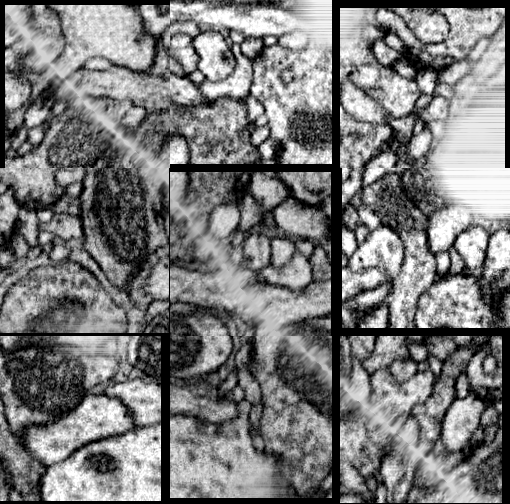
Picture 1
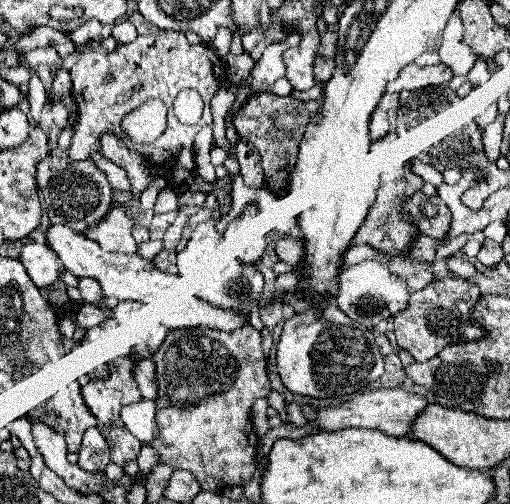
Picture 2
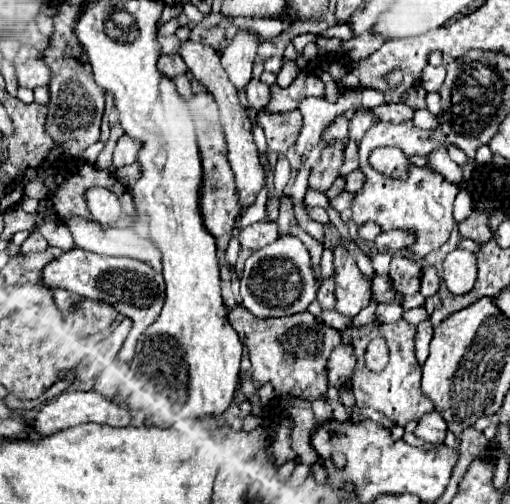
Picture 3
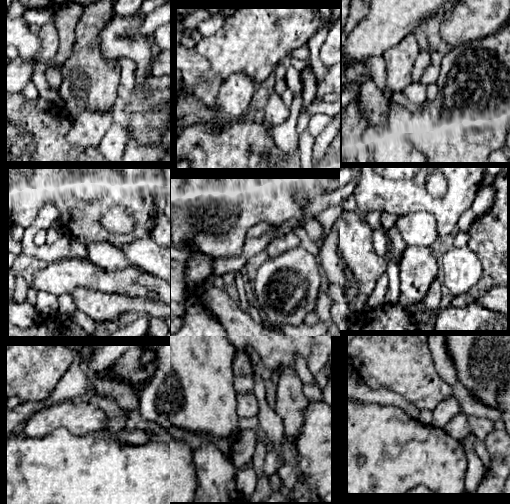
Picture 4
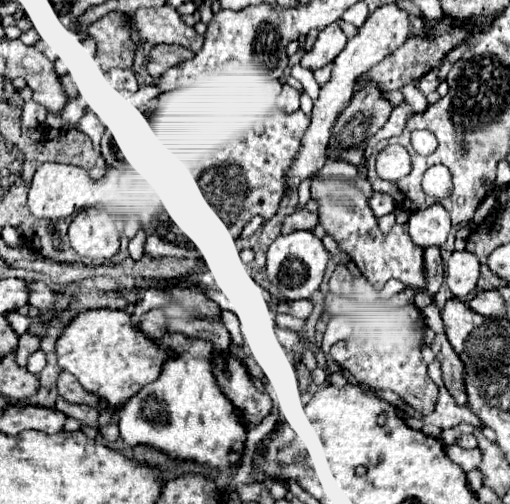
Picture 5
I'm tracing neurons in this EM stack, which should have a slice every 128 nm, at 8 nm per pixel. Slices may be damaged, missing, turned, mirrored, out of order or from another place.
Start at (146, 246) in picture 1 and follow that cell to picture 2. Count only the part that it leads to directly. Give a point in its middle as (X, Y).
(385, 230)

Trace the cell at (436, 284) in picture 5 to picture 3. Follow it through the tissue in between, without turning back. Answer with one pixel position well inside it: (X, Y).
(406, 275)

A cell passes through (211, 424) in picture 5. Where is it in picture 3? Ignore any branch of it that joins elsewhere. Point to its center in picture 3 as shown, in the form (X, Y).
(190, 359)

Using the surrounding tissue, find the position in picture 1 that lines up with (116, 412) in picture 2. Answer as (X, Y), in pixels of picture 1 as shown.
(387, 395)

